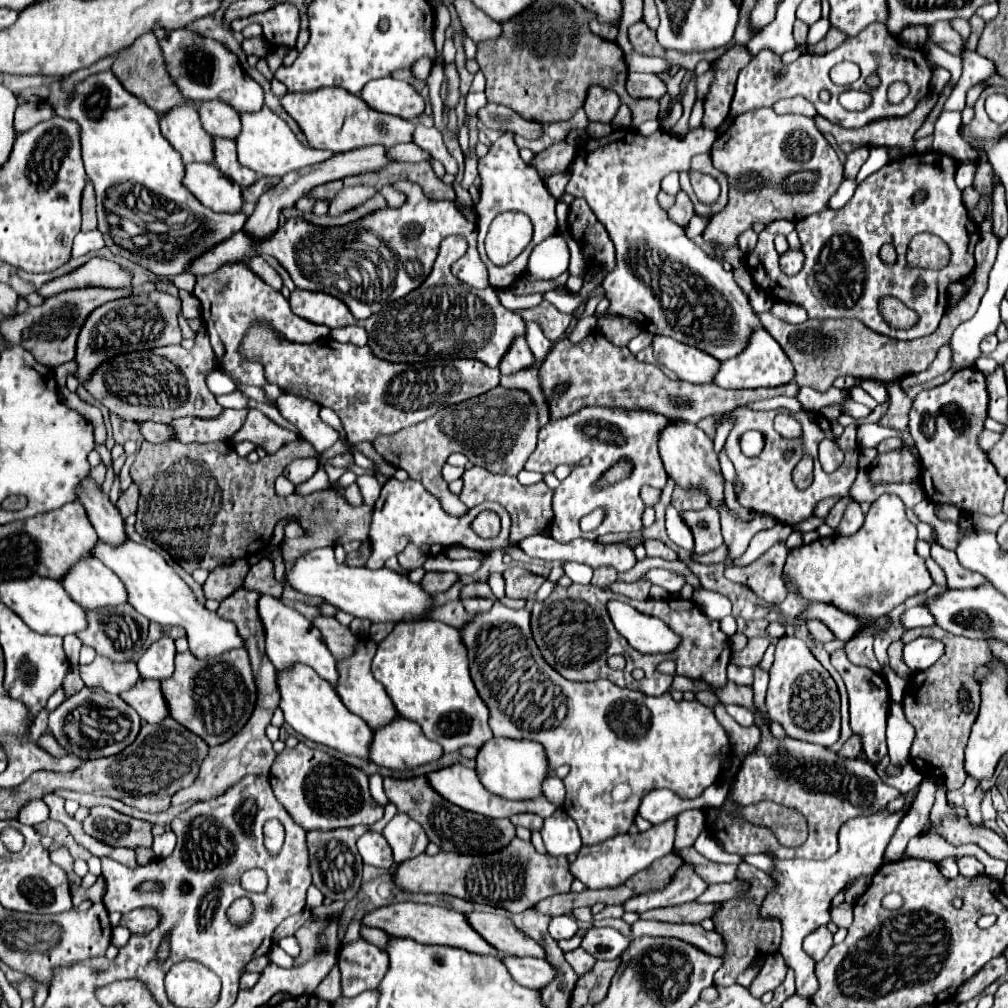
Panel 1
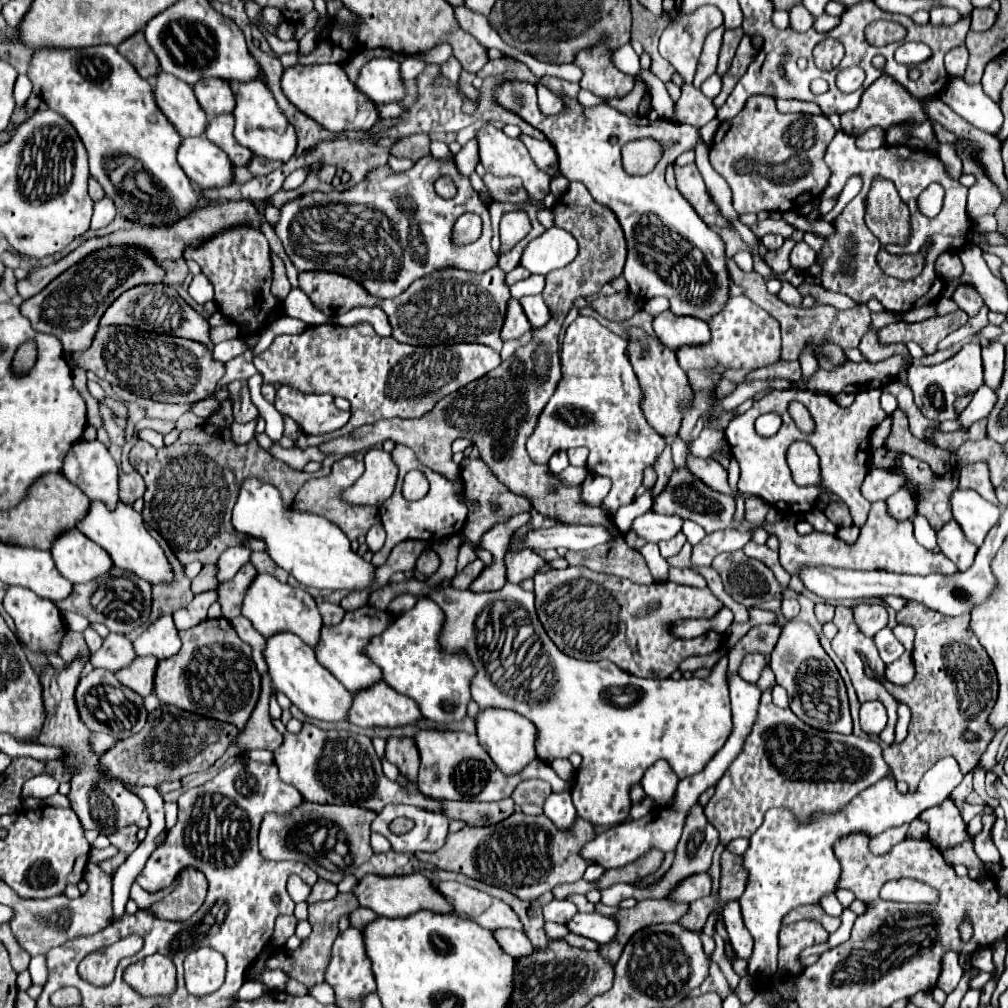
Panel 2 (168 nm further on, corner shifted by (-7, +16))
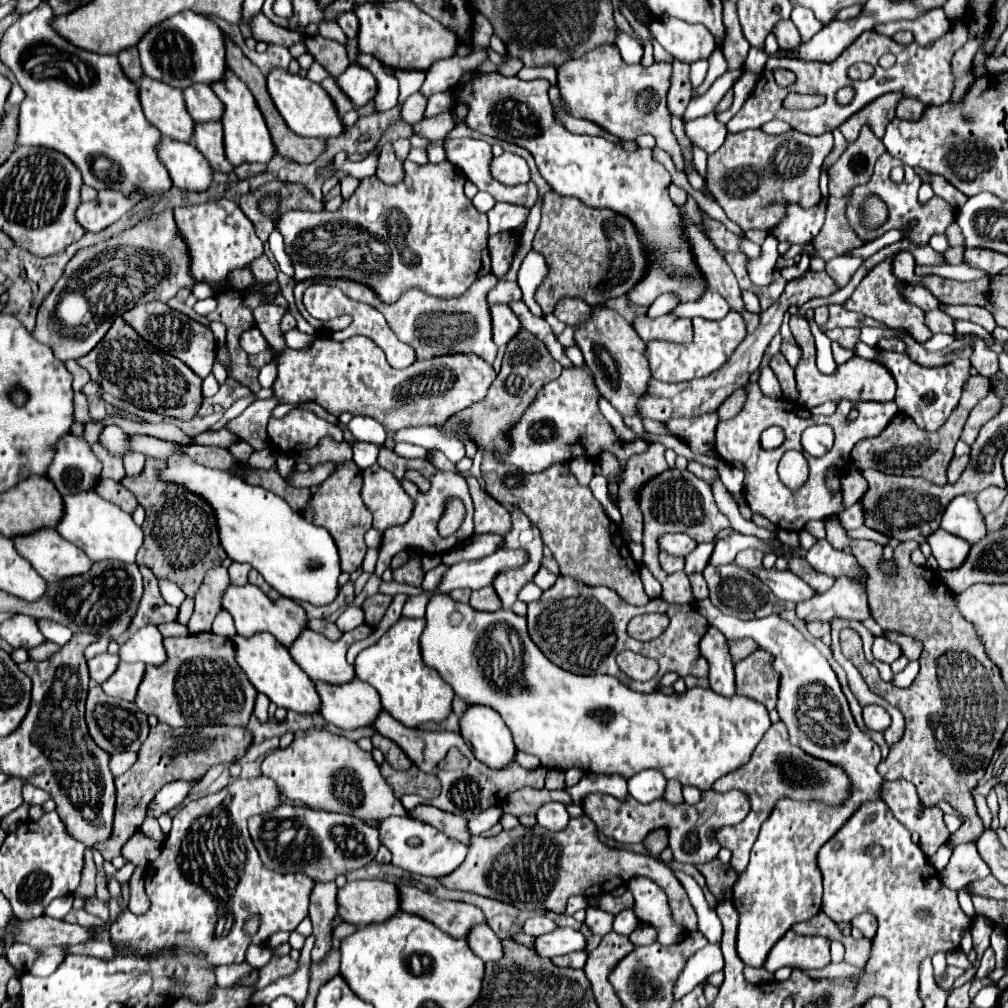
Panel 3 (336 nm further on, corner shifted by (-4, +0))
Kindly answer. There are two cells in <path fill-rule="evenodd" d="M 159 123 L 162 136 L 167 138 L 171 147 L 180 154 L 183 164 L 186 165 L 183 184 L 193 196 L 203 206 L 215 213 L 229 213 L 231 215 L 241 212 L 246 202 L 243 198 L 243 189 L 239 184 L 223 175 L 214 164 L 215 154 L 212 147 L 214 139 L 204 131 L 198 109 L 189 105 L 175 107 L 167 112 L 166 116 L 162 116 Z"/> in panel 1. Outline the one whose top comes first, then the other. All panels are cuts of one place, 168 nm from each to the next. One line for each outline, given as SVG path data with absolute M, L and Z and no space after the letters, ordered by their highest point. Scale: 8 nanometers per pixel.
M189 105L175 107L159 123L162 136L180 154L184 165L214 163L214 139L204 131L198 109Z
M214 163L186 165L183 184L203 206L215 213L236 214L246 202L241 186L223 175Z

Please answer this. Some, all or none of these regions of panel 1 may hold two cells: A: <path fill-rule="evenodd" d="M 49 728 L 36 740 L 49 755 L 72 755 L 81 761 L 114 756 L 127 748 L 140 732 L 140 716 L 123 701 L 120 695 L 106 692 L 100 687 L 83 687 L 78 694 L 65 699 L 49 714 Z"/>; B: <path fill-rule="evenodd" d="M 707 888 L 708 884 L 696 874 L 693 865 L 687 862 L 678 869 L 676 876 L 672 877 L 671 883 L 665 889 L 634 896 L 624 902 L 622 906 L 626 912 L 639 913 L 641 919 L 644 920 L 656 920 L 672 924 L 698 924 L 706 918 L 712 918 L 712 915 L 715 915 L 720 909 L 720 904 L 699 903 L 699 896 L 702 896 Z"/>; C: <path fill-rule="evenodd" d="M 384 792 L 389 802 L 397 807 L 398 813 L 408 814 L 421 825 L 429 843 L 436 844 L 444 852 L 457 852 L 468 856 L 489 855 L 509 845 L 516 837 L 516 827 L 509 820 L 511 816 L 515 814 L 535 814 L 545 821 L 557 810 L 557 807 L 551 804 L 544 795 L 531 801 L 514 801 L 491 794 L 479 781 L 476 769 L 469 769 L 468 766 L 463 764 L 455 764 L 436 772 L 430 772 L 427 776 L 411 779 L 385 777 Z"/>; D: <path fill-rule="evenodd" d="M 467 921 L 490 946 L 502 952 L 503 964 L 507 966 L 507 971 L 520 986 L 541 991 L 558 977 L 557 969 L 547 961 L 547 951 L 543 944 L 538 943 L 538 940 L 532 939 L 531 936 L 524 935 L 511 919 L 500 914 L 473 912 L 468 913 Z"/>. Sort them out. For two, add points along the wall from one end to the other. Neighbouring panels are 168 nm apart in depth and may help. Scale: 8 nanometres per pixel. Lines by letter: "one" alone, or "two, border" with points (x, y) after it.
A: two, border (47, 732), (57, 743), (66, 754)
B: two, border (697, 901), (651, 908), (640, 914)
C: two, border (426, 776), (428, 783), (440, 795), (452, 803), (487, 817), (506, 817), (508, 819)
D: two, border (504, 955), (531, 956), (546, 959)

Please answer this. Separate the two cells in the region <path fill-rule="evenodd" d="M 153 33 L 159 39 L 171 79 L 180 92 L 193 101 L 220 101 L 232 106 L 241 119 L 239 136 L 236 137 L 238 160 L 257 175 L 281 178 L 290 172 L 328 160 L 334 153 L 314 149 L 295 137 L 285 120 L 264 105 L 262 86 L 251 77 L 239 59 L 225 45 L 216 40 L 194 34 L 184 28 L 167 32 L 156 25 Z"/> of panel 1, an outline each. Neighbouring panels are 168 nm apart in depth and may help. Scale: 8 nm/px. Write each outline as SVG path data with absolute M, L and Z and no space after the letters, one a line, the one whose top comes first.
M156 25L153 33L159 39L171 79L179 86L180 92L193 101L220 101L232 106L239 115L259 112L264 106L262 86L251 77L239 59L225 45L216 40L194 34L184 28L167 32Z
M265 105L259 112L241 114L240 119L240 133L235 139L238 160L241 165L255 171L259 176L281 178L290 172L324 162L334 156L329 150L314 149L302 144L285 120Z

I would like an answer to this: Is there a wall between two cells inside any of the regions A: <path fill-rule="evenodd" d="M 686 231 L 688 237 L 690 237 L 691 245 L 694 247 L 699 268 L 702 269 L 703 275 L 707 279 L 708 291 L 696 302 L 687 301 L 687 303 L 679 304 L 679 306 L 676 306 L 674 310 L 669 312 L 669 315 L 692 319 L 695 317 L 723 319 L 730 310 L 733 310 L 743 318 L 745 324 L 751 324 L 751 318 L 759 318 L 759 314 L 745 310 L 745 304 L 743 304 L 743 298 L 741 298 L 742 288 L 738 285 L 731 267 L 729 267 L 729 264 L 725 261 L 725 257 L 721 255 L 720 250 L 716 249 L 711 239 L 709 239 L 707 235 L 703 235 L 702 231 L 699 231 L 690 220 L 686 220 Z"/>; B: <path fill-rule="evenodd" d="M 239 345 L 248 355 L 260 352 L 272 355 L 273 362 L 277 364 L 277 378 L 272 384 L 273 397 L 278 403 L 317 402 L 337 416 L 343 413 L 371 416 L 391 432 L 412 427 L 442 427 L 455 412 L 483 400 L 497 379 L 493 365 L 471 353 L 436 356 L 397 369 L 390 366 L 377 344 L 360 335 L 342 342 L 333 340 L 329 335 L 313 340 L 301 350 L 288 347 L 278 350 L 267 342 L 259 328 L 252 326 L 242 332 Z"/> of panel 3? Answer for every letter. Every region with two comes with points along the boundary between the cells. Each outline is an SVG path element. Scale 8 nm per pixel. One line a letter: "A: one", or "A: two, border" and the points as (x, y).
A: two, border (708, 291), (716, 291), (725, 300), (730, 309)
B: one

